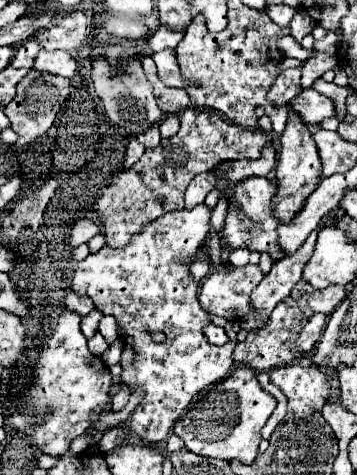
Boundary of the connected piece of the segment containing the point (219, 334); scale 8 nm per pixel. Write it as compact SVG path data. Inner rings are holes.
M208 324L208 326L204 328L204 334L206 334L208 342L212 342L212 344L216 344L216 346L224 346L224 344L228 342L228 336L226 336L224 328L218 328L218 326L214 326L214 324Z

